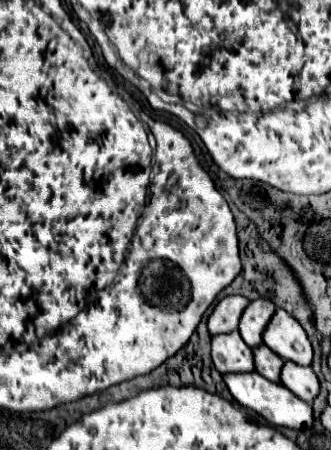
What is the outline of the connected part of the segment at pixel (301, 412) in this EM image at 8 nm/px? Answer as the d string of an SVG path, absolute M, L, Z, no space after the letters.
M256 371L252 373L224 373L222 375L228 391L232 397L242 405L258 415L262 415L268 423L276 427L290 427L290 429L302 429L302 427L312 427L312 407L298 399L292 391L288 391L284 385L268 381L266 377L260 377Z

